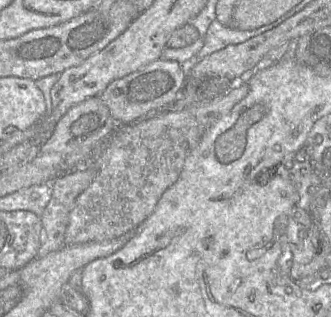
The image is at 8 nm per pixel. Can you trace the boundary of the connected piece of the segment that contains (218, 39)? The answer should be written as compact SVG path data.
M214 20L211 22L207 30L202 49L197 55L193 56L193 58L201 61L206 56L216 51L219 51L229 45L243 43L254 36L276 27L277 25L278 20L272 24L265 25L254 30L244 31L223 25L218 20Z

